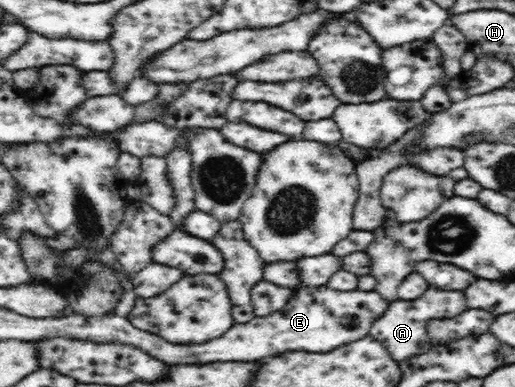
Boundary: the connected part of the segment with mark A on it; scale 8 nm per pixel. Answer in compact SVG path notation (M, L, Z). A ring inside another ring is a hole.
M429 287L419 299L415 301L395 300L387 313L383 313L383 317L379 321L375 321L370 329L370 335L383 344L383 347L391 354L396 361L403 361L415 355L421 355L429 351L433 345L429 343L427 330L425 329L425 321L427 319L445 319L445 317L455 317L459 313L463 313L467 309L465 305L465 295L463 291L441 291L437 287Z

